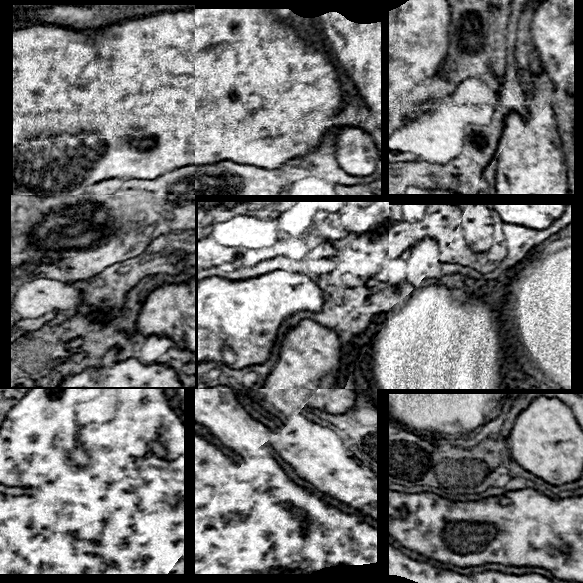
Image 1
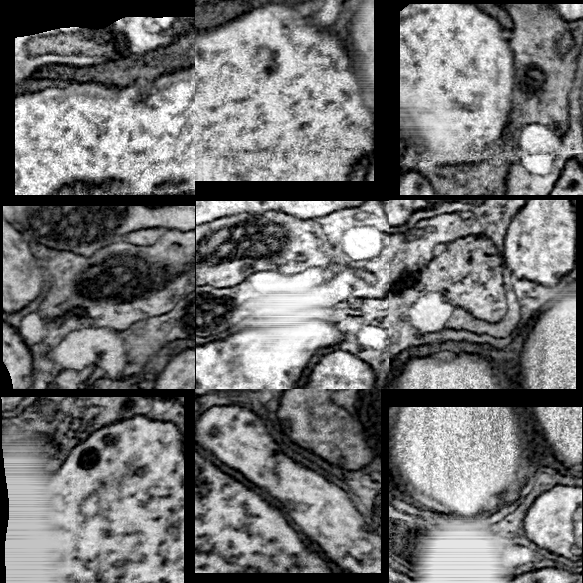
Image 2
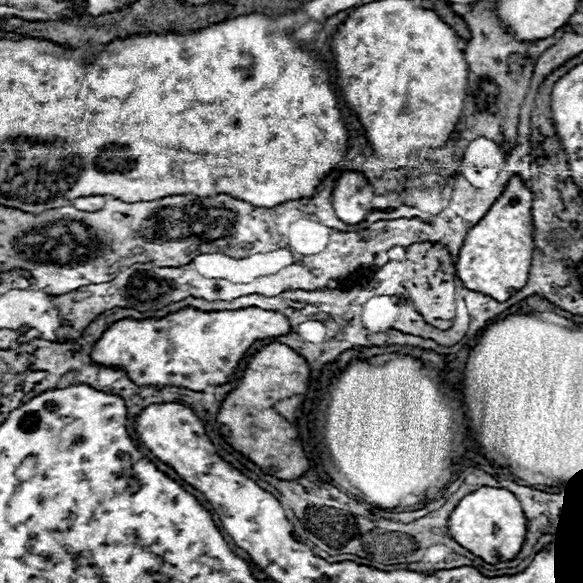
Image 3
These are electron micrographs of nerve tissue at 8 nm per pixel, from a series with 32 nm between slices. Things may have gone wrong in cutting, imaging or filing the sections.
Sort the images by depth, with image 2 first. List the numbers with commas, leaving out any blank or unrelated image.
2, 3, 1

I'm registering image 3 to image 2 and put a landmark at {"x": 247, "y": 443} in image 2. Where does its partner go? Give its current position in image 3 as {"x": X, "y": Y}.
{"x": 183, "y": 441}

